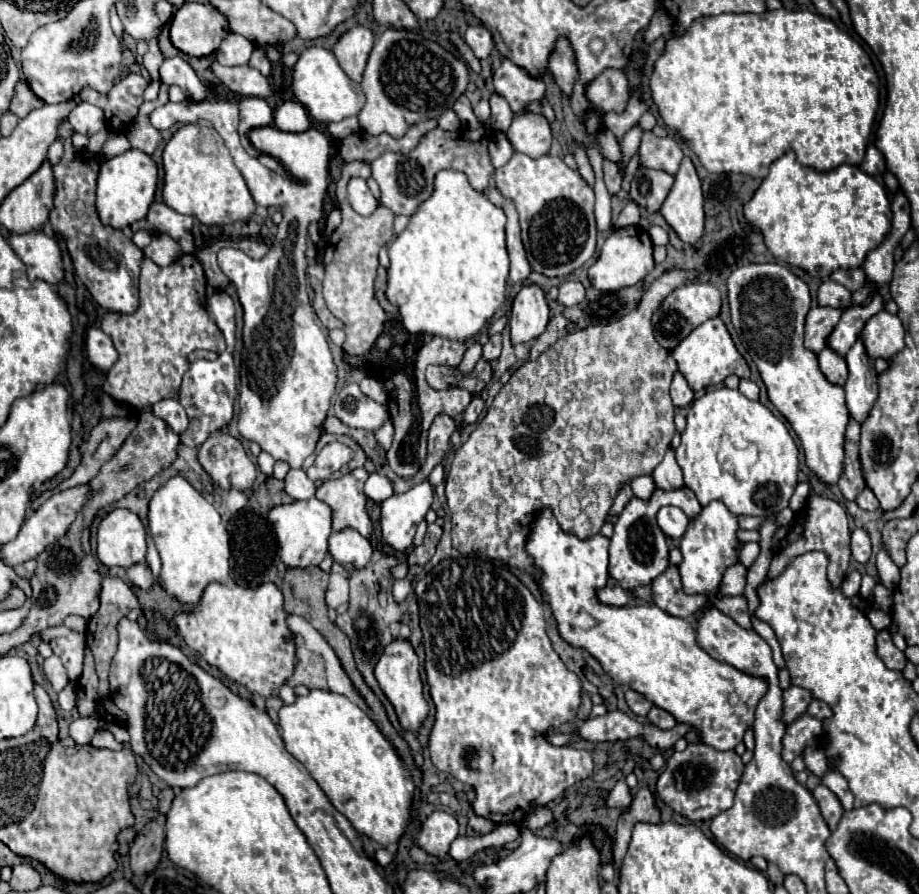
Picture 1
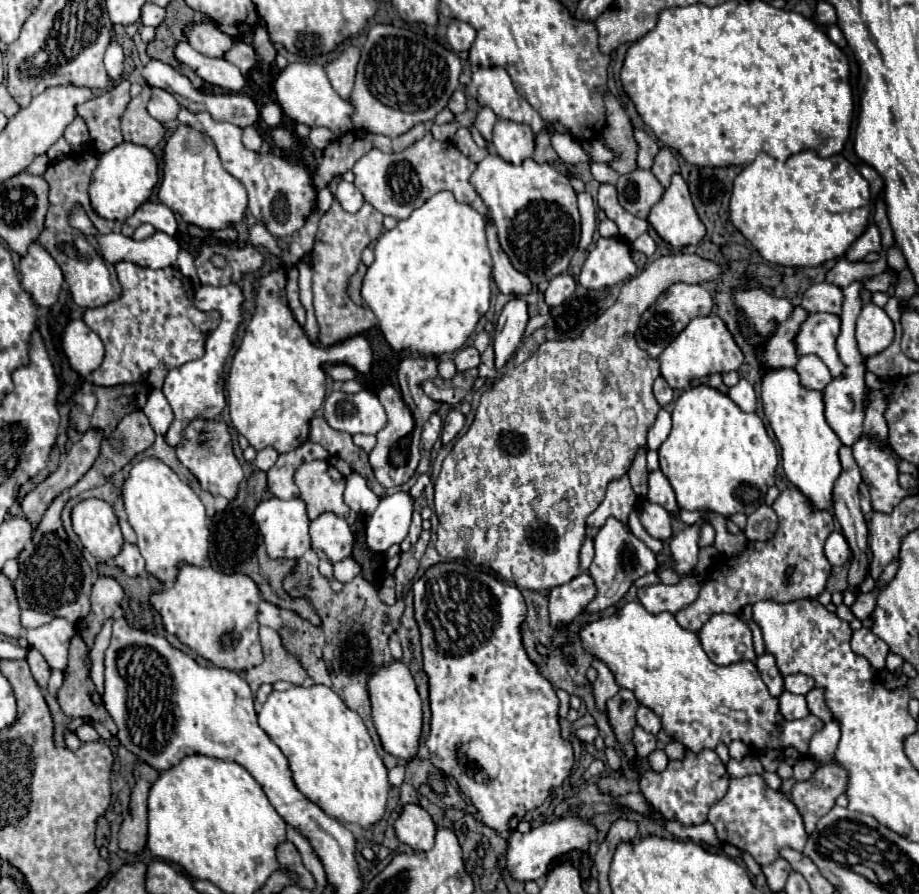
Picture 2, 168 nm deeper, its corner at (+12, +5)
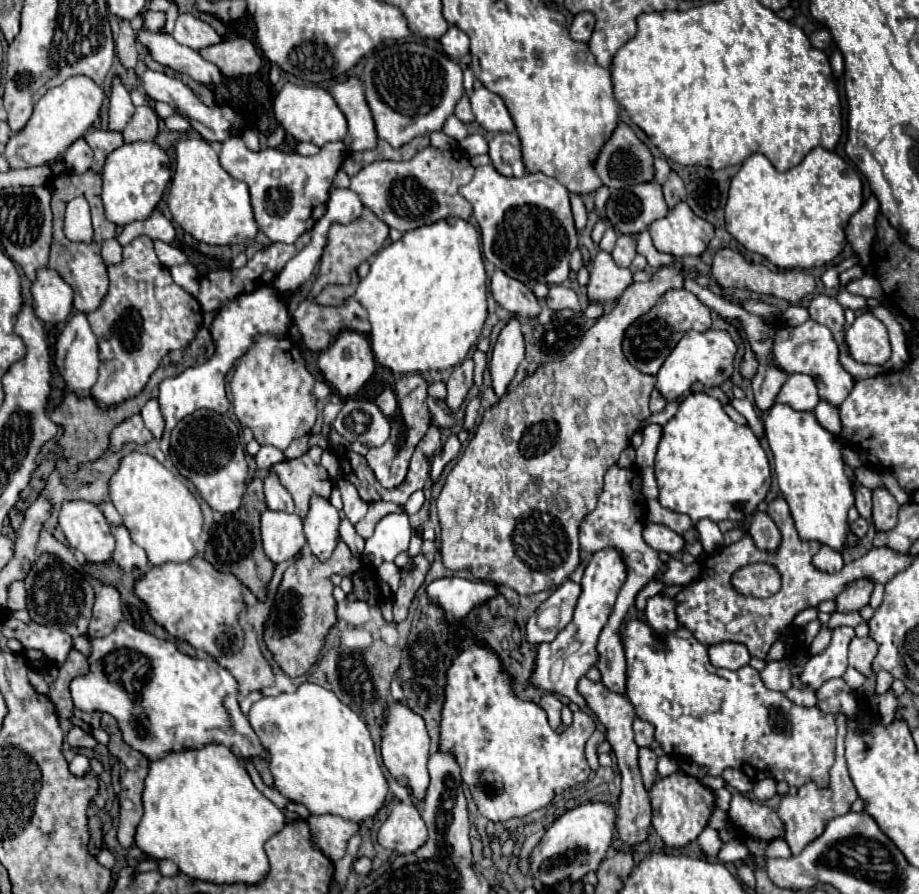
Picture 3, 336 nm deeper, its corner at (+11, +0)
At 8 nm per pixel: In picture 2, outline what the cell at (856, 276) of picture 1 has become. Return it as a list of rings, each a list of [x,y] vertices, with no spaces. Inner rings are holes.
[[[881,256],[877,262],[867,264],[867,262],[849,262],[849,260],[839,260],[835,268],[827,274],[827,280],[833,282],[839,288],[847,288],[851,282],[859,282],[865,278],[873,278],[881,272],[887,270],[885,256]]]

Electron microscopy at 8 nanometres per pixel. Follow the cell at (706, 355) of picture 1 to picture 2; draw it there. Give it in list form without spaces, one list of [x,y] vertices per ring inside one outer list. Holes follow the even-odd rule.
[[[711,314],[705,318],[695,318],[689,322],[689,326],[663,350],[659,356],[661,364],[661,376],[673,390],[683,390],[687,388],[693,380],[699,380],[703,376],[711,376],[715,372],[731,372],[739,370],[743,364],[743,352],[733,340],[733,334],[727,330],[725,322]]]

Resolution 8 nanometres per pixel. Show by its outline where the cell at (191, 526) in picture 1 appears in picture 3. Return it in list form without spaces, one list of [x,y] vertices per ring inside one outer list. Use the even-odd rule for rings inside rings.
[[[144,453],[124,457],[110,479],[110,499],[122,515],[132,541],[146,551],[152,565],[160,567],[168,561],[184,563],[198,555],[196,541],[204,523],[200,505],[190,489],[154,457]]]

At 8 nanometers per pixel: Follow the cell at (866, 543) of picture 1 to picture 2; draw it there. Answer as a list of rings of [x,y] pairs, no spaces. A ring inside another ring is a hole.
[[[841,532],[829,534],[829,538],[825,540],[825,556],[831,566],[843,566],[845,562],[849,562],[851,548]]]

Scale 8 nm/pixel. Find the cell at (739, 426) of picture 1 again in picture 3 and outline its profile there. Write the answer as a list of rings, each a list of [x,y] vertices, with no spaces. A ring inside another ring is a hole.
[[[690,393],[682,401],[678,413],[664,425],[654,469],[660,487],[660,503],[672,511],[690,515],[694,525],[702,517],[708,517],[714,523],[722,519],[750,521],[758,509],[758,503],[764,501],[770,491],[770,463],[760,439],[752,433],[748,425],[734,423],[724,413],[720,401],[706,393]]]

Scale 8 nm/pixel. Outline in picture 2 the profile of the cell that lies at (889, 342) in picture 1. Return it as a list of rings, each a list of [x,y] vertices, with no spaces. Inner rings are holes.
[[[875,304],[863,306],[855,328],[857,348],[861,356],[869,358],[881,354],[893,342],[893,336],[895,336],[895,328],[891,318],[885,314],[885,310]]]

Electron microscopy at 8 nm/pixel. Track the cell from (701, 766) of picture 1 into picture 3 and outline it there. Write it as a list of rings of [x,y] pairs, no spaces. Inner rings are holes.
[[[682,771],[668,775],[664,779],[658,779],[650,791],[650,803],[652,803],[652,827],[656,833],[664,839],[668,847],[684,847],[690,841],[694,841],[702,829],[708,825],[712,811],[716,807],[714,791],[702,785],[696,777],[684,775]]]

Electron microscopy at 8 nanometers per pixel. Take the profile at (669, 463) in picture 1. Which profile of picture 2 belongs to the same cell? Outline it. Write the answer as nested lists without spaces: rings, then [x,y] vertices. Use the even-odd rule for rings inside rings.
[[[655,470],[649,474],[649,492],[647,500],[653,504],[663,506],[667,512],[677,512],[677,502],[675,502],[675,492],[669,484],[669,480],[661,474],[661,470]]]

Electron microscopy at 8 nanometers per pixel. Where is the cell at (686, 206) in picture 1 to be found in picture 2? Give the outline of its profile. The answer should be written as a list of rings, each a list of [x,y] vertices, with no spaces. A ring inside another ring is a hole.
[[[679,174],[673,176],[661,202],[651,208],[647,222],[673,248],[695,246],[705,238],[705,226],[693,208],[685,180]]]

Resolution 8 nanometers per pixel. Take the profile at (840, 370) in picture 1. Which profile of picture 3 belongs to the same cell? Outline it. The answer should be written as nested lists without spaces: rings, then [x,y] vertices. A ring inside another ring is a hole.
[[[804,373],[790,375],[788,381],[782,385],[776,401],[782,401],[796,411],[812,411],[820,401],[816,379]]]

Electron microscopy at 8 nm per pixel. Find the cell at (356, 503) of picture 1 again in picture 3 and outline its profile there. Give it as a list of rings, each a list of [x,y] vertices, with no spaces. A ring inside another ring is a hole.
[[[314,447],[314,449],[308,449],[302,457],[286,459],[274,465],[274,469],[270,469],[290,491],[296,503],[296,513],[302,519],[306,519],[310,509],[310,499],[314,495],[330,499],[330,493],[334,489],[334,481],[320,465],[320,455],[322,455],[322,449]]]

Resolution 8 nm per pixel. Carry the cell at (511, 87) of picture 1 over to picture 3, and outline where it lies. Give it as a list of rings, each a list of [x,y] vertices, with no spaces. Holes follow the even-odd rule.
[[[484,85],[474,87],[470,95],[470,103],[476,121],[488,131],[488,133],[500,133],[500,131],[516,131],[514,121],[504,105],[504,101],[488,91]]]

